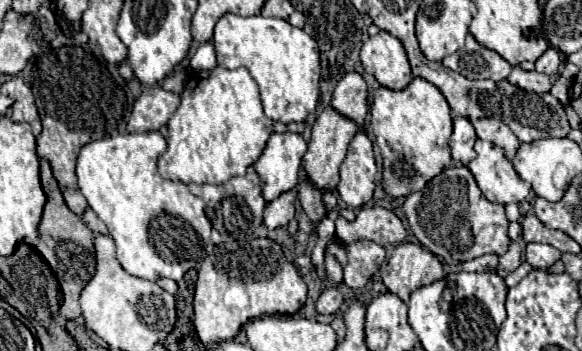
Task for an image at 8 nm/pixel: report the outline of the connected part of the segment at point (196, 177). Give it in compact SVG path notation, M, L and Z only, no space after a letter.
M216 66L194 74L180 94L180 106L168 120L168 150L158 158L158 170L164 178L184 184L222 184L232 176L244 176L246 168L262 154L272 132L272 120L262 112L250 72Z

